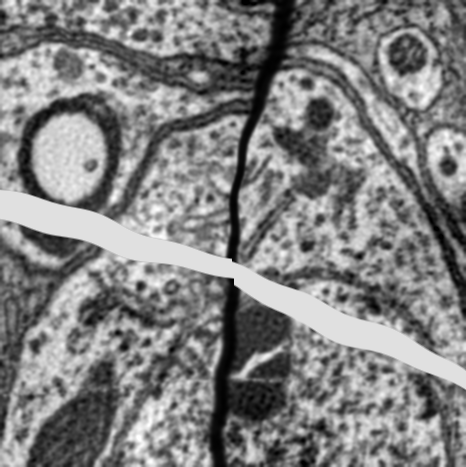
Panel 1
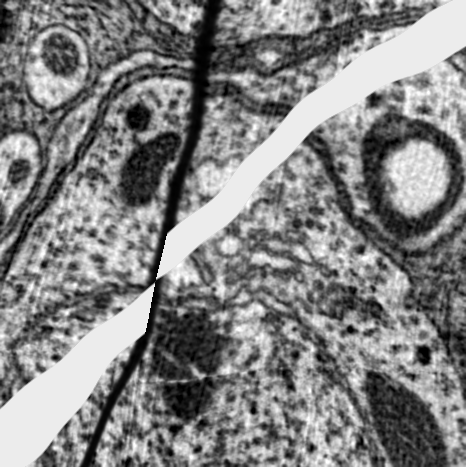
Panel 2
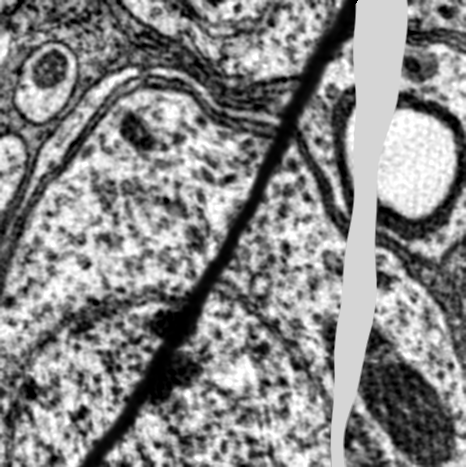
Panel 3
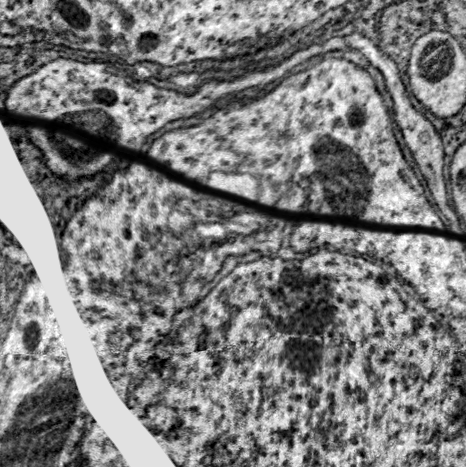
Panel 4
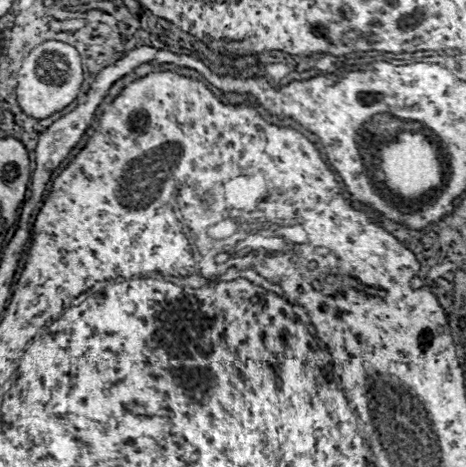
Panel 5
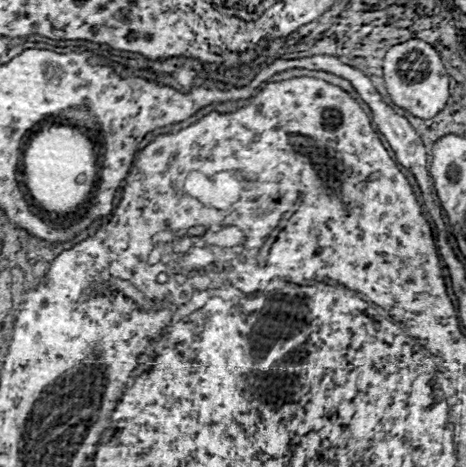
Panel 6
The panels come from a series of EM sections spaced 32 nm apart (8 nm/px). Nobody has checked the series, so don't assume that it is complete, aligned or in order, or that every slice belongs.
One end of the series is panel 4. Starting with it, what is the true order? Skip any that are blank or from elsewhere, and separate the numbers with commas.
4, 5, 2, 6, 1, 3

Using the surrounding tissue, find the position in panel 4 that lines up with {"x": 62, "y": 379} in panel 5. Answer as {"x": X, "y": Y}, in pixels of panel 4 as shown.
{"x": 414, "y": 371}

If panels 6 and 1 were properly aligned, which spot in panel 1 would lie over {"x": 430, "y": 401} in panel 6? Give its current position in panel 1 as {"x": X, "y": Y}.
{"x": 425, "y": 412}

